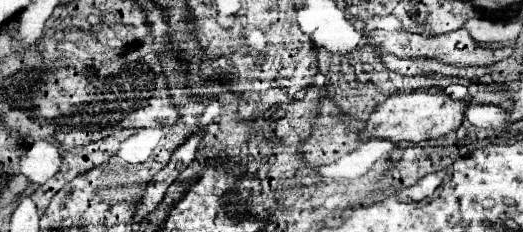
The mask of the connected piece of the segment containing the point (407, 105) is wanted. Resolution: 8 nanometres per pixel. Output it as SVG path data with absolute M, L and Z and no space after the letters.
M426 90L396 94L396 96L390 96L380 106L376 106L376 110L366 120L366 126L360 130L360 140L384 138L384 140L390 140L392 144L400 144L400 142L416 144L428 138L440 138L460 126L466 106L468 102L452 100L448 94L440 90L434 94Z

